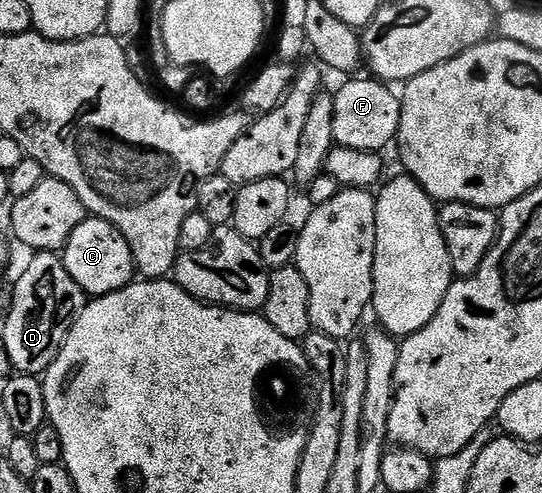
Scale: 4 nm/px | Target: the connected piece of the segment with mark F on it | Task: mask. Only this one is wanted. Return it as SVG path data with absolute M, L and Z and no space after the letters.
M376 79L349 81L341 90L333 93L335 103L334 142L343 147L355 147L355 151L385 151L397 140L401 122L401 99L392 93L388 84Z

